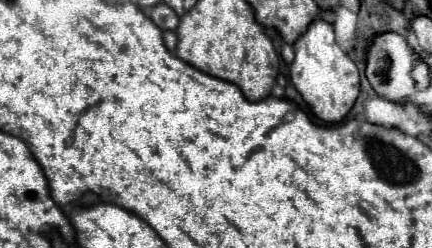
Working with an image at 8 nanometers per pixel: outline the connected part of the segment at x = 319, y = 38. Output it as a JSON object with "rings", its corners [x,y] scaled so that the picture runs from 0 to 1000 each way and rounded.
{"rings":[[[748,77],[720,85],[711,125],[678,173],[678,198],[683,198],[683,238],[674,254],[678,343],[738,480],[757,496],[789,488],[813,448],[831,383],[831,286],[826,262],[808,238],[808,222],[780,181],[771,109]]]}

